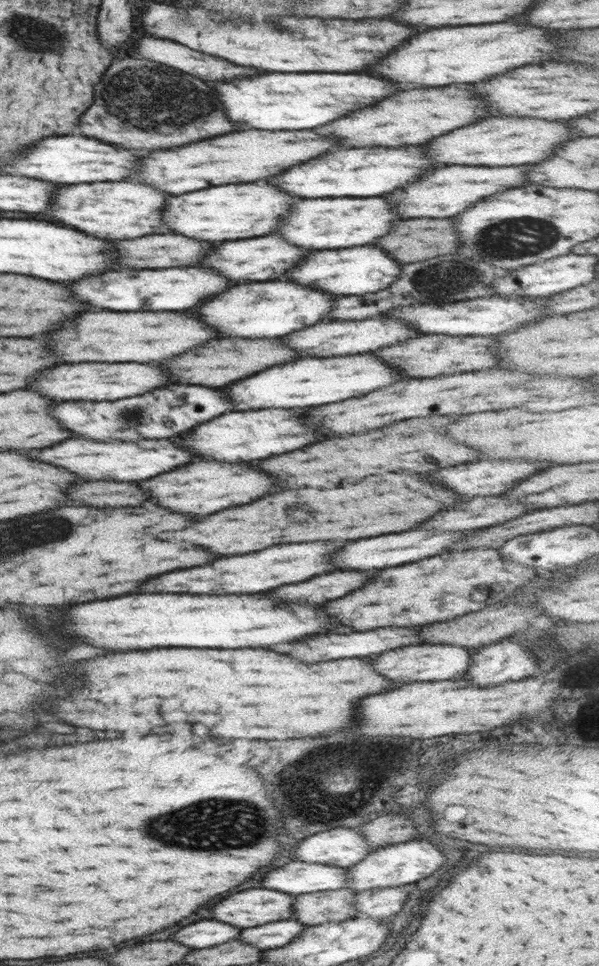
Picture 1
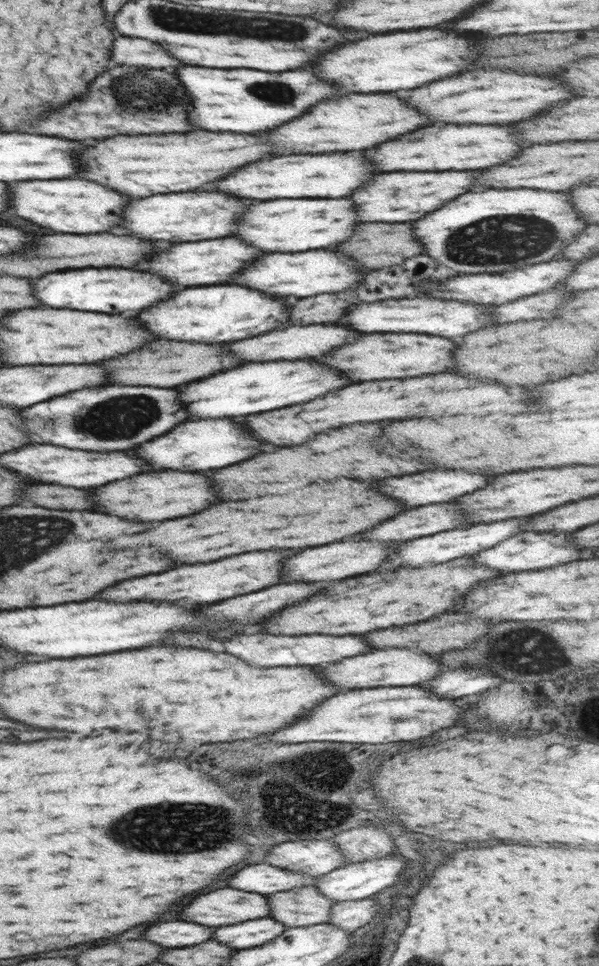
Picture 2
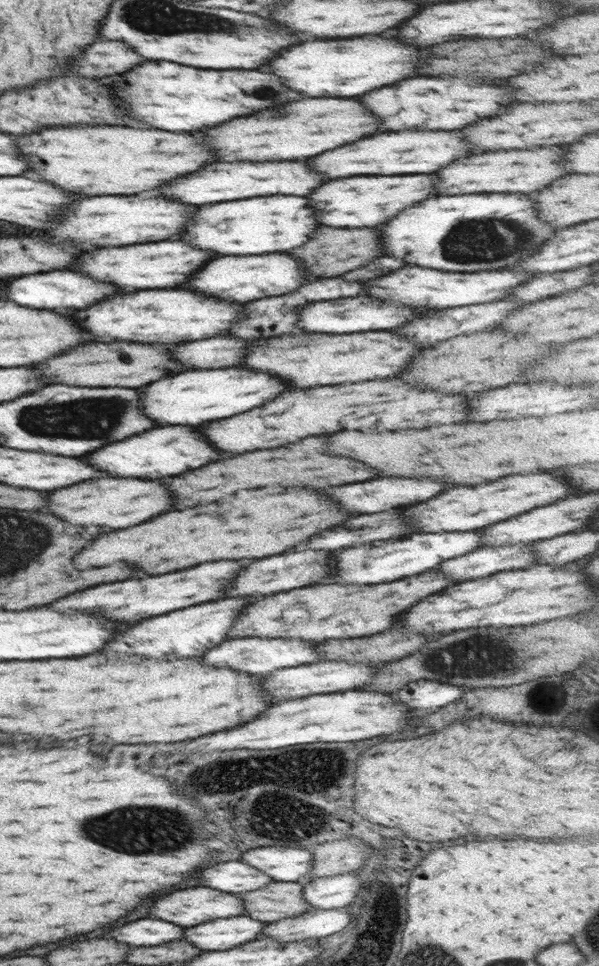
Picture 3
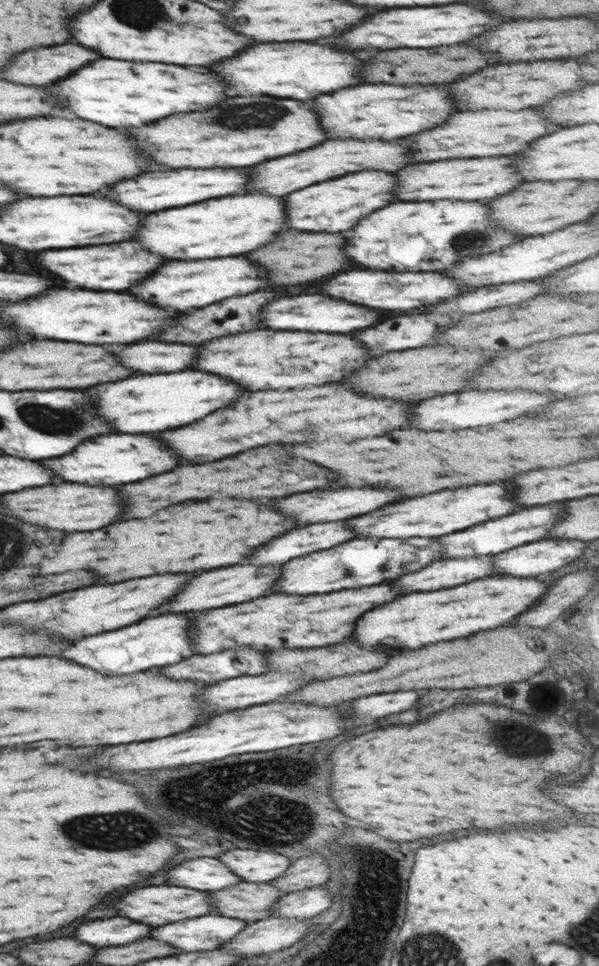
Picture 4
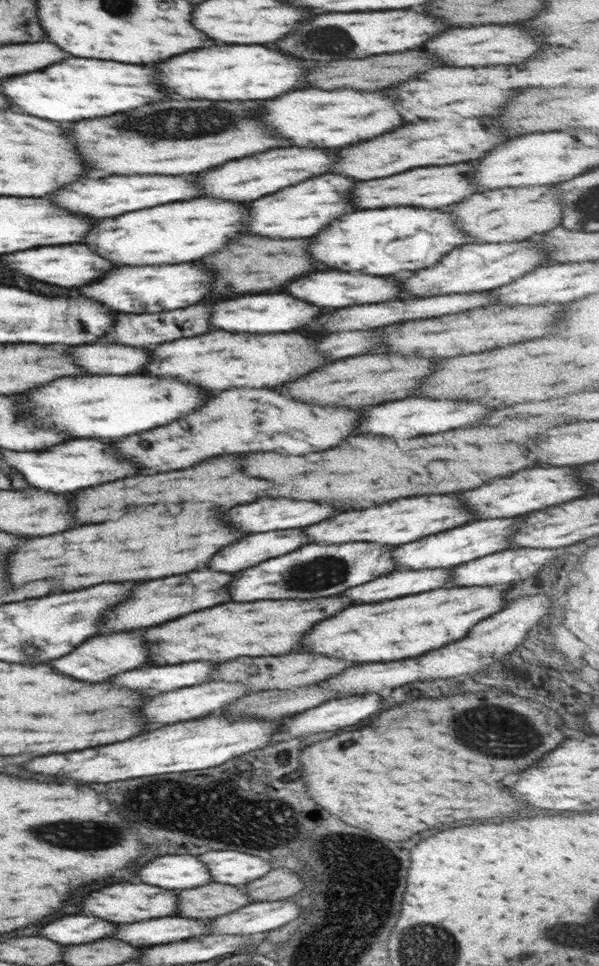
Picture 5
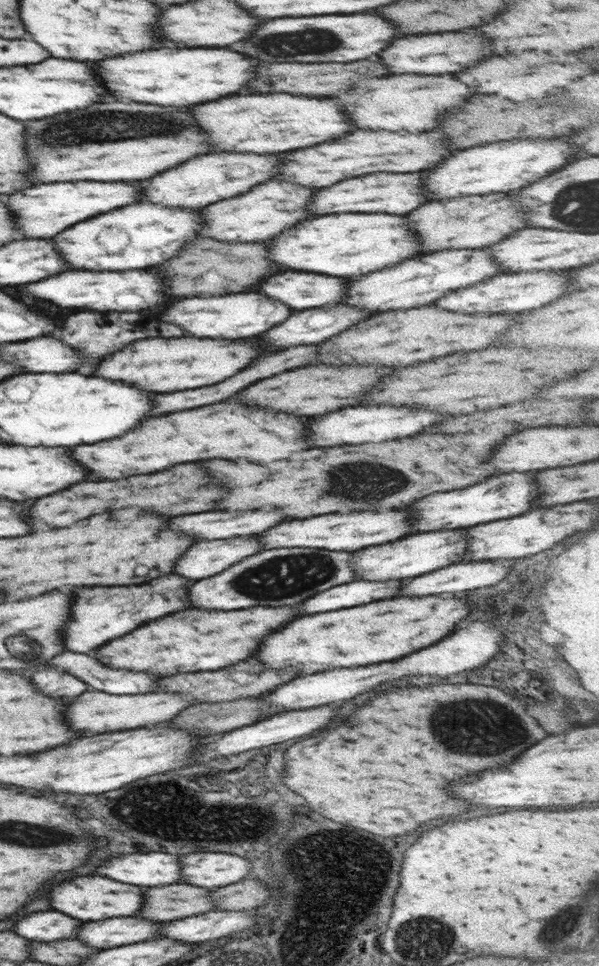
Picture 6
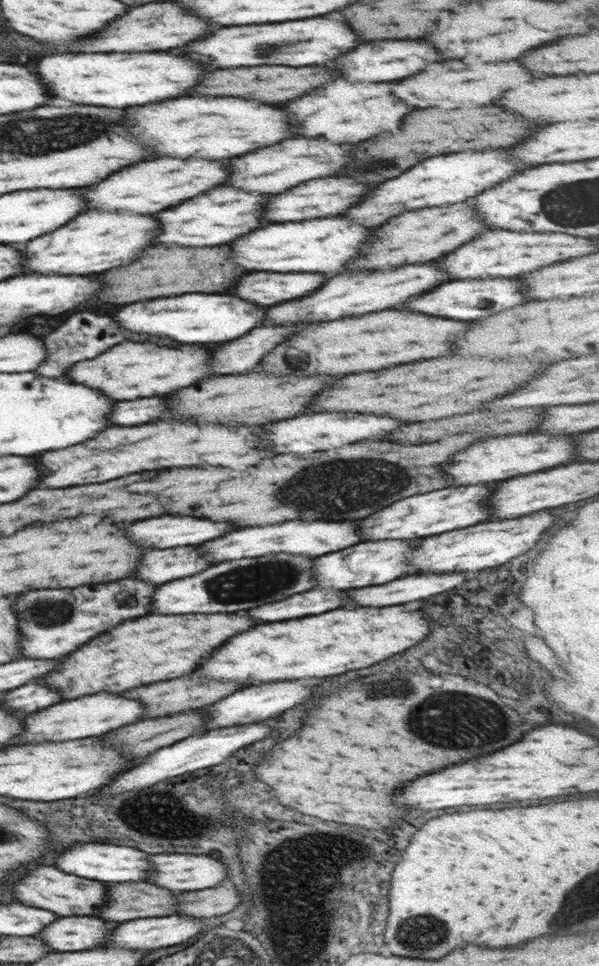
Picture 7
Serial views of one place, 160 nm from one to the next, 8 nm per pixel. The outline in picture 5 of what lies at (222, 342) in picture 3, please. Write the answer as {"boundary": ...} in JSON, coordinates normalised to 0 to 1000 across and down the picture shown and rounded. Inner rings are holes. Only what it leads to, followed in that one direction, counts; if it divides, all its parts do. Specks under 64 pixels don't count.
{"boundary":[[[150,356],[120,358],[114,362],[134,381],[150,387],[234,387],[234,381],[247,375],[240,360],[217,360],[200,356]]]}

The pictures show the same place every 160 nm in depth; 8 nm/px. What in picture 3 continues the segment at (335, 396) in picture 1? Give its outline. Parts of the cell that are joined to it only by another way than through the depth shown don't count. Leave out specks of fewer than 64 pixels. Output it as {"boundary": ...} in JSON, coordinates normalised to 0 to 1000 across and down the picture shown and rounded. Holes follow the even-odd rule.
{"boundary":[[[364,381],[314,383],[284,391],[270,391],[267,395],[254,395],[250,400],[237,400],[230,404],[237,404],[237,427],[260,439],[331,441],[347,435],[384,433],[391,429],[437,420],[447,414],[457,414],[464,408],[484,404],[484,400],[437,385],[404,381]]]}

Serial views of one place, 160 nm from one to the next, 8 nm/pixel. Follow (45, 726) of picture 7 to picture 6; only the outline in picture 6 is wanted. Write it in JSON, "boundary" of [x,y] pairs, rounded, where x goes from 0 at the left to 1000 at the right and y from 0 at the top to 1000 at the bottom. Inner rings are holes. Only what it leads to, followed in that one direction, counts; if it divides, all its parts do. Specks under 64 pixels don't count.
{"boundary":[[[154,714],[150,718],[140,716],[137,720],[130,720],[124,725],[124,729],[117,727],[117,735],[110,735],[110,747],[117,749],[120,756],[134,756],[134,758],[144,758],[150,756],[154,760],[174,760],[177,758],[197,758],[197,756],[220,756],[220,754],[234,753],[254,753],[272,747],[287,745],[297,741],[304,735],[311,732],[317,732],[324,729],[324,725],[314,725],[306,718],[284,718],[284,716],[274,716],[274,718],[174,718],[174,716],[164,716],[164,714]]]}

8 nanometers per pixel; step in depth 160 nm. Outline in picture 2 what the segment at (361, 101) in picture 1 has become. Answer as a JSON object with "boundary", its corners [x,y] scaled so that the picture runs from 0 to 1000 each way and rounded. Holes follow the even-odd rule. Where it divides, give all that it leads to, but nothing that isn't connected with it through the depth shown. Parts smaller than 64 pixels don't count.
{"boundary":[[[301,68],[297,81],[317,99],[314,124],[351,137],[434,137],[454,135],[487,122],[504,120],[534,104],[564,99],[564,91],[524,81],[511,72],[481,72],[464,77],[431,72],[361,72],[331,68]]]}

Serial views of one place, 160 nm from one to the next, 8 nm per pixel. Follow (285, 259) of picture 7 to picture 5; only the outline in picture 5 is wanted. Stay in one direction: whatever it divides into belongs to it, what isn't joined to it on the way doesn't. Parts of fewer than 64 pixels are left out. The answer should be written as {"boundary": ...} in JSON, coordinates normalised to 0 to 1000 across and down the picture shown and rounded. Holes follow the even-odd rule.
{"boundary":[[[631,215],[598,217],[554,230],[518,253],[518,265],[548,277],[571,282],[608,282],[624,286],[654,286],[671,280],[691,282],[728,273],[756,257],[778,253],[778,244],[765,240],[751,222],[705,215]]]}

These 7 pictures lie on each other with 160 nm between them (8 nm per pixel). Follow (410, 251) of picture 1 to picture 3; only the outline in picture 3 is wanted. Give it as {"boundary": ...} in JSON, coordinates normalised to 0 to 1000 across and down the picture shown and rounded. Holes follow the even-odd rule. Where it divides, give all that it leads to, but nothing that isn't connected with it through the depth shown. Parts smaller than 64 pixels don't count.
{"boundary":[[[534,234],[531,242],[524,246],[518,246],[518,251],[511,251],[511,255],[501,255],[497,259],[484,259],[477,263],[491,263],[491,267],[497,267],[511,275],[518,286],[554,288],[554,286],[571,286],[584,280],[601,277],[601,275],[611,275],[624,267],[638,265],[638,261],[631,257],[631,251],[628,251],[628,244],[631,244],[631,236],[558,238],[558,236]]]}

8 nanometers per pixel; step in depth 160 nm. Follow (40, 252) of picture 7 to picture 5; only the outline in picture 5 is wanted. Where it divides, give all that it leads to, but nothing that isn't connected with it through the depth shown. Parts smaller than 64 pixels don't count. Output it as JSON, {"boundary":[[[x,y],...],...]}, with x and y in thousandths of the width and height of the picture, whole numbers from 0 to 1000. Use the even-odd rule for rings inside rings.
{"boundary":[[[327,205],[314,209],[290,209],[257,213],[250,217],[227,217],[197,226],[177,226],[150,238],[140,248],[164,265],[207,275],[257,275],[257,273],[304,273],[321,271],[374,257],[411,234],[407,215],[397,209],[374,209],[354,205]]]}

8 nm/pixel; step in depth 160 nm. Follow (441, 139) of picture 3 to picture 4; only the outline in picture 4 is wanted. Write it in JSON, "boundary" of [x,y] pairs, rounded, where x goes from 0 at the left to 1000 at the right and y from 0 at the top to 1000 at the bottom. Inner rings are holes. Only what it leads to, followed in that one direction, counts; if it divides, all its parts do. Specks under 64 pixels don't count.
{"boundary":[[[548,145],[531,149],[528,153],[504,155],[497,161],[484,159],[474,164],[457,164],[451,168],[437,168],[431,172],[421,172],[414,176],[424,176],[424,186],[417,188],[417,199],[437,199],[437,201],[457,201],[457,203],[477,203],[491,197],[521,193],[528,188],[564,184],[584,178],[601,176],[641,176],[641,178],[664,178],[681,170],[681,153],[668,145]]]}

